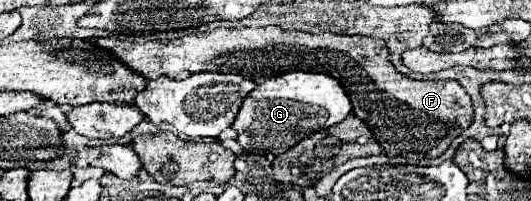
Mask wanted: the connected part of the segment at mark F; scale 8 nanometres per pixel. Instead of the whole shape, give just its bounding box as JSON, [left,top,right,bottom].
[93,25,473,165]

